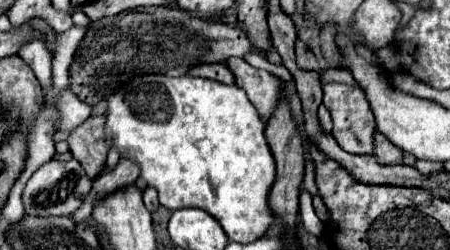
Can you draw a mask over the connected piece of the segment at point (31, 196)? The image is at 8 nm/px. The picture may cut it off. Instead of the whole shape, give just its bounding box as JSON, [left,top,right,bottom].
[23,159,93,217]

